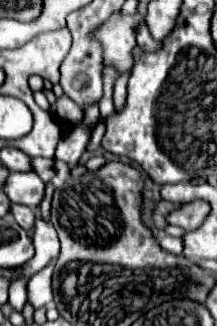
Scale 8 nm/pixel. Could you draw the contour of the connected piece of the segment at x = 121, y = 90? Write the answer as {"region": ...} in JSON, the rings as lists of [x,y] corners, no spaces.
{"region":[[[128,71],[121,75],[118,78],[118,82],[116,82],[116,88],[114,88],[114,106],[116,106],[116,108],[120,108],[120,106],[126,102],[127,83],[130,75],[131,71]]]}

